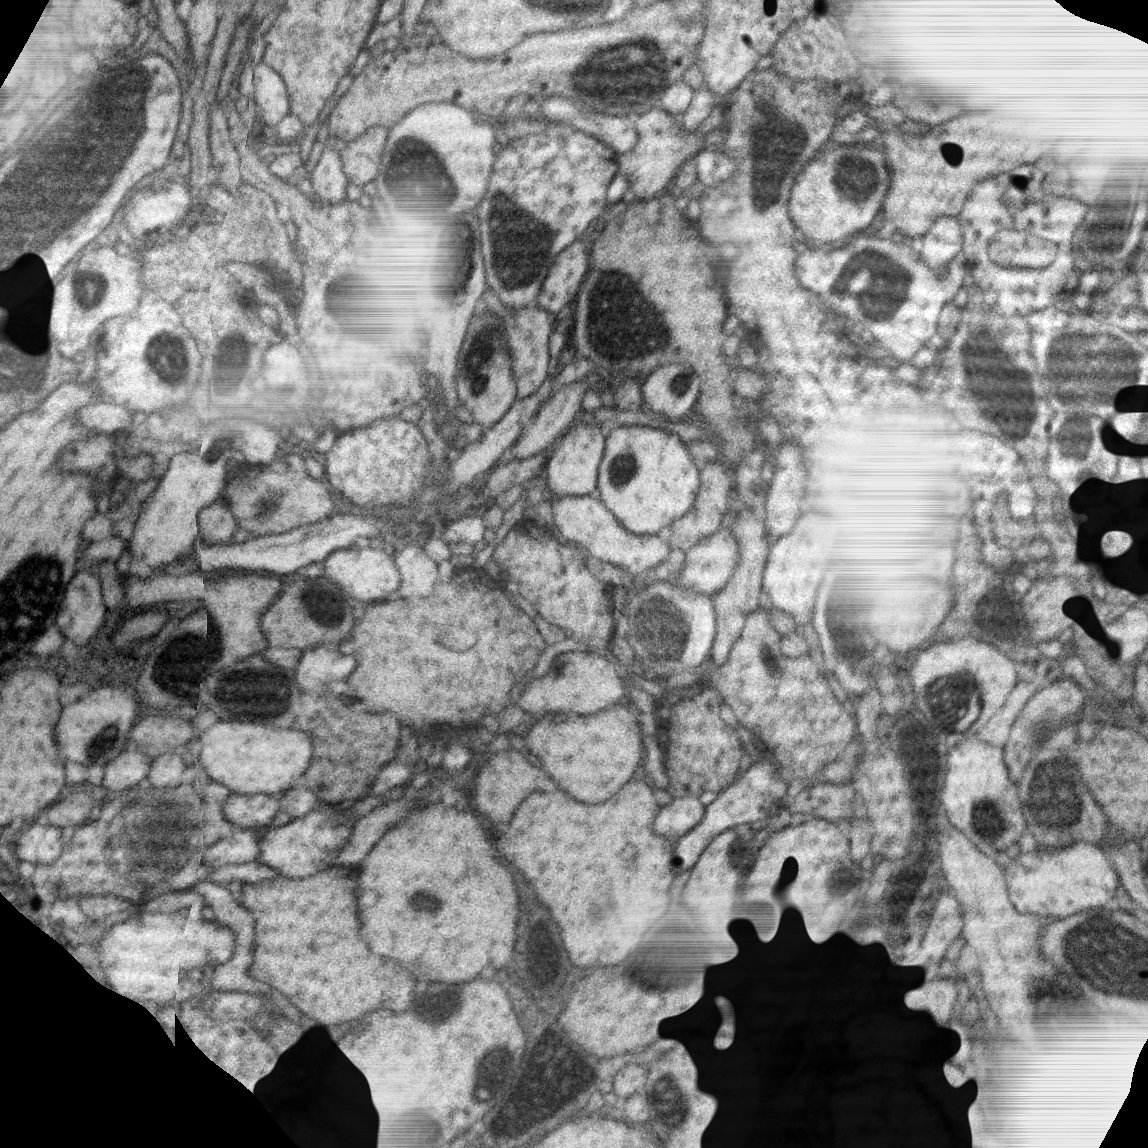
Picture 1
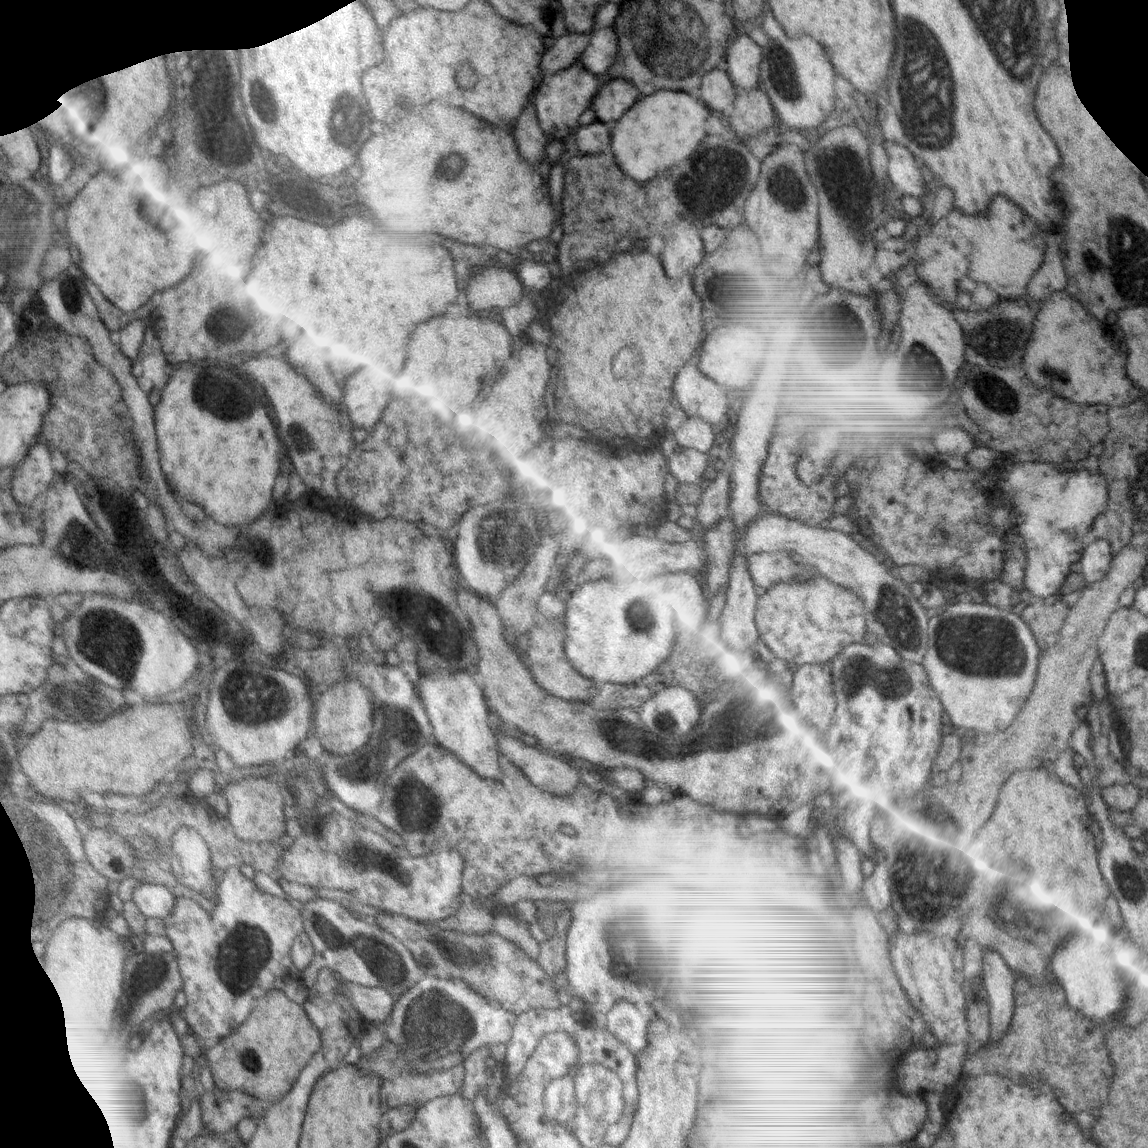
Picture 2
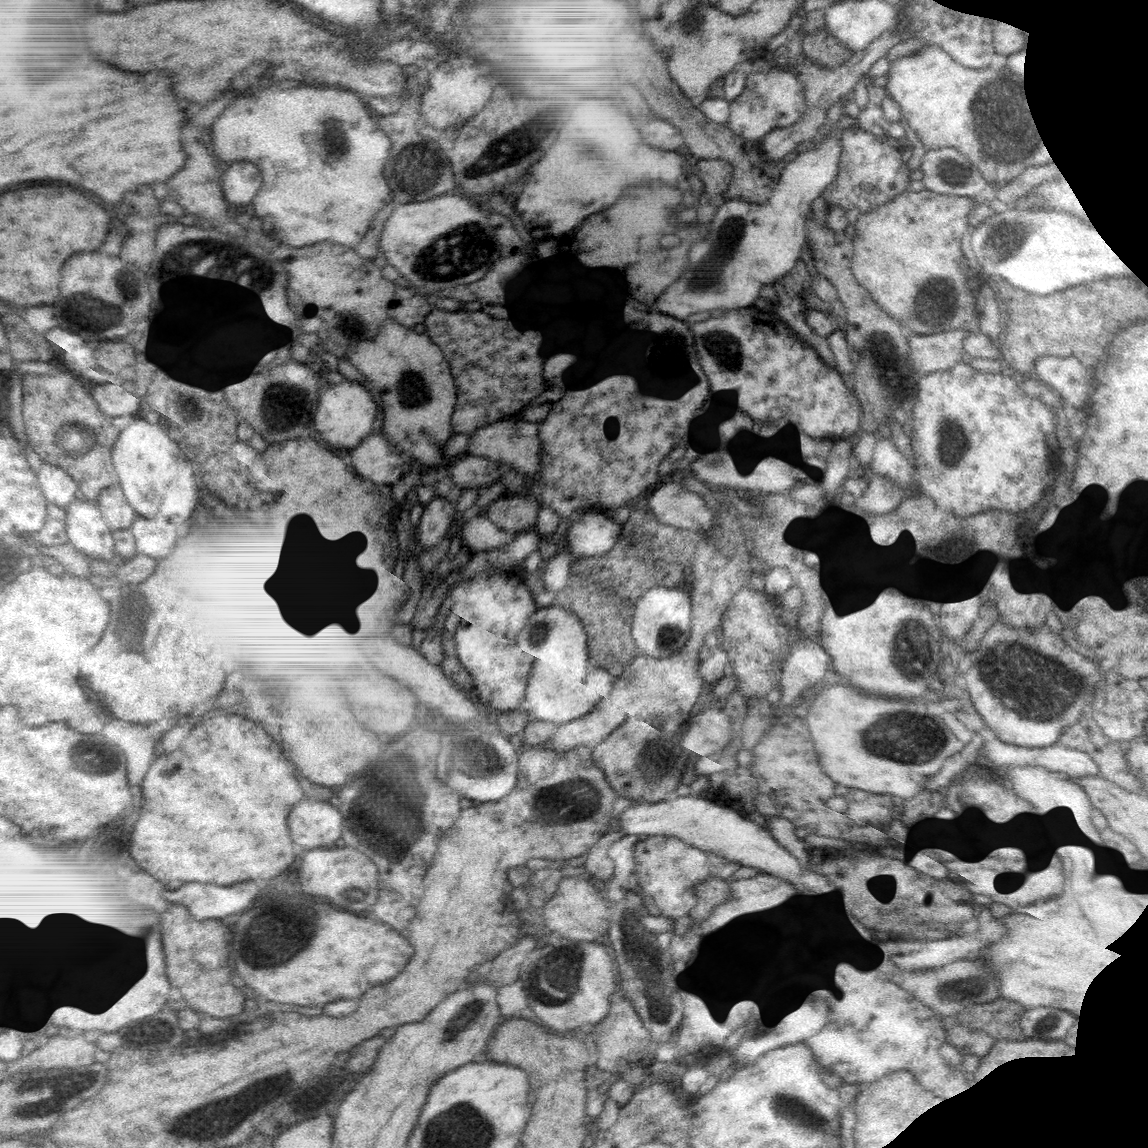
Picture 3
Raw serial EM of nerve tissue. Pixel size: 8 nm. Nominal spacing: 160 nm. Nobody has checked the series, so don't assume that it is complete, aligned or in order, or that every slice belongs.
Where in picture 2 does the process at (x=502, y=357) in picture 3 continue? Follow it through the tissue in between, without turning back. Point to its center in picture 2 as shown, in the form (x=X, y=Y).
(x=810, y=504)

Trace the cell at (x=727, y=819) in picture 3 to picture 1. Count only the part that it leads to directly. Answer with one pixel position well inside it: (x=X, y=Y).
(x=797, y=566)

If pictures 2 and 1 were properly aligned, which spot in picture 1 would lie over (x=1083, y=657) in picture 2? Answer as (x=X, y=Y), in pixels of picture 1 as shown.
(x=350, y=95)

